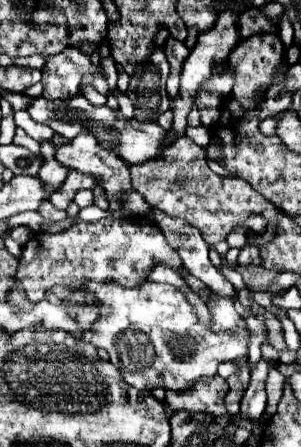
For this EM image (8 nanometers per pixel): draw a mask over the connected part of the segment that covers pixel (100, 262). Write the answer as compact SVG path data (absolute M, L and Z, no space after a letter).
M141 217L141 223L135 219L75 221L69 229L57 235L33 235L33 239L23 247L17 281L23 283L29 301L37 303L47 299L47 291L55 285L77 287L77 283L83 285L89 281L115 281L123 287L133 287L147 281L149 273L159 263L171 267L179 275L185 271L181 257L169 247L165 235L155 223L151 223L151 219Z

